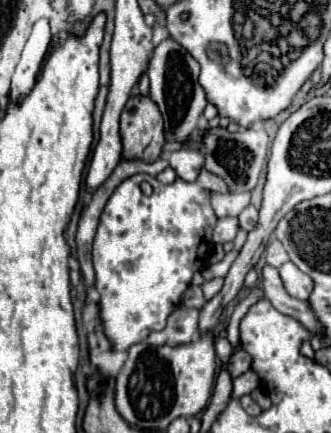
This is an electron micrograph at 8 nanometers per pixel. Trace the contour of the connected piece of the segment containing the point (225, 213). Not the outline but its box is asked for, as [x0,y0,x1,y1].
[211,193,249,217]

